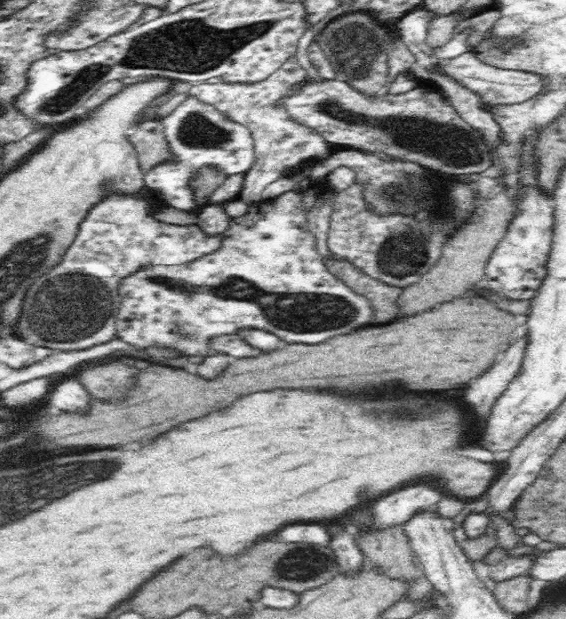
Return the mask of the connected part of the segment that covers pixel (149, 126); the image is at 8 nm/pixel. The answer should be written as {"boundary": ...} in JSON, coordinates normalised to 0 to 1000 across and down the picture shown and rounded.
{"boundary":[[[246,195],[224,212],[224,228],[246,250],[253,276],[277,270],[299,257],[299,234],[292,228],[292,202],[277,195]]]}

